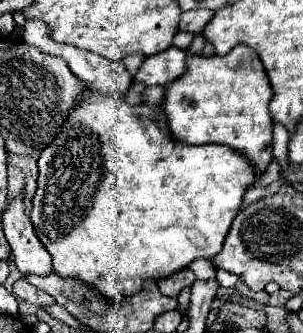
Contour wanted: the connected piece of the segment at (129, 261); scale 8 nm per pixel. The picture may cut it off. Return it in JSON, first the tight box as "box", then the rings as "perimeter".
{"box":[22,20,256,302],"perimeter":[[[26,20],[26,28],[24,28],[24,34],[22,34],[22,40],[34,48],[40,48],[40,52],[46,52],[46,54],[54,54],[54,56],[60,56],[66,60],[68,68],[72,74],[76,74],[76,78],[84,84],[84,92],[76,104],[76,108],[72,108],[72,112],[66,116],[64,124],[60,126],[60,132],[56,134],[56,138],[40,152],[40,158],[38,158],[38,168],[40,168],[40,178],[38,178],[38,188],[36,188],[36,194],[34,194],[34,210],[30,214],[30,220],[34,224],[34,230],[36,230],[36,236],[40,238],[40,242],[46,246],[46,250],[50,252],[52,256],[52,262],[54,262],[54,270],[60,274],[60,276],[74,276],[74,278],[80,278],[84,280],[86,284],[94,286],[100,294],[108,296],[110,300],[114,302],[120,302],[124,296],[132,296],[140,290],[142,282],[152,278],[152,280],[160,280],[160,276],[170,276],[174,274],[176,270],[180,268],[186,268],[192,260],[196,258],[206,258],[210,260],[212,256],[216,256],[220,250],[222,250],[222,242],[230,230],[230,224],[232,220],[236,218],[240,206],[242,206],[242,200],[244,200],[244,194],[246,190],[254,184],[254,178],[256,178],[256,168],[252,166],[252,162],[248,158],[242,158],[240,152],[228,148],[228,146],[218,146],[218,144],[204,144],[204,146],[188,146],[188,144],[182,144],[178,142],[168,126],[166,126],[166,118],[164,116],[148,116],[148,114],[138,114],[134,112],[132,116],[122,116],[122,110],[118,108],[122,104],[122,100],[114,100],[114,96],[108,98],[106,94],[106,88],[102,88],[100,84],[100,74],[110,74],[110,76],[118,76],[122,74],[124,66],[118,64],[118,62],[110,62],[108,58],[104,56],[98,56],[98,54],[92,54],[88,50],[80,50],[80,48],[72,48],[68,44],[58,44],[54,40],[48,38],[48,26],[42,22],[42,20]]]}

